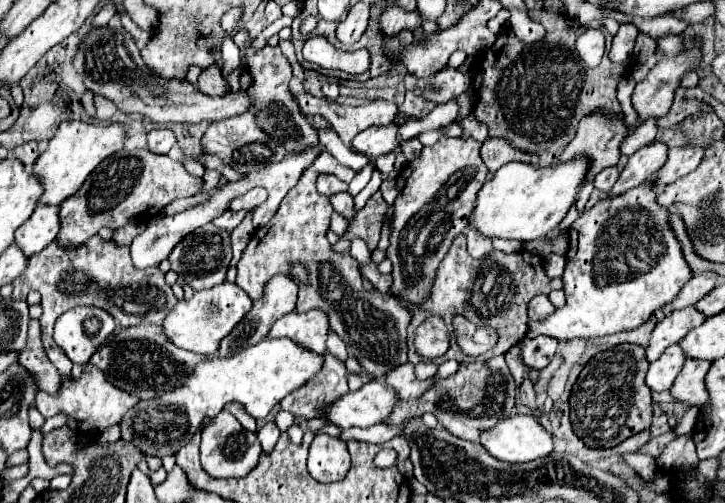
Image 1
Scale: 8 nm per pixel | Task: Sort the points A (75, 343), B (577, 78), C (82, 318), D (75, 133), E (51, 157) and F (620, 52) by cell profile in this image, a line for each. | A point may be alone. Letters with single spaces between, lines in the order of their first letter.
A C
B
D E
F

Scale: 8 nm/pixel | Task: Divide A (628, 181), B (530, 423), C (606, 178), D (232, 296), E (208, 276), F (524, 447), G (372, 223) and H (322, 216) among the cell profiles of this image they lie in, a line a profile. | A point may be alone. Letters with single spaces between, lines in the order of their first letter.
A
B F
C
D
E
G
H

